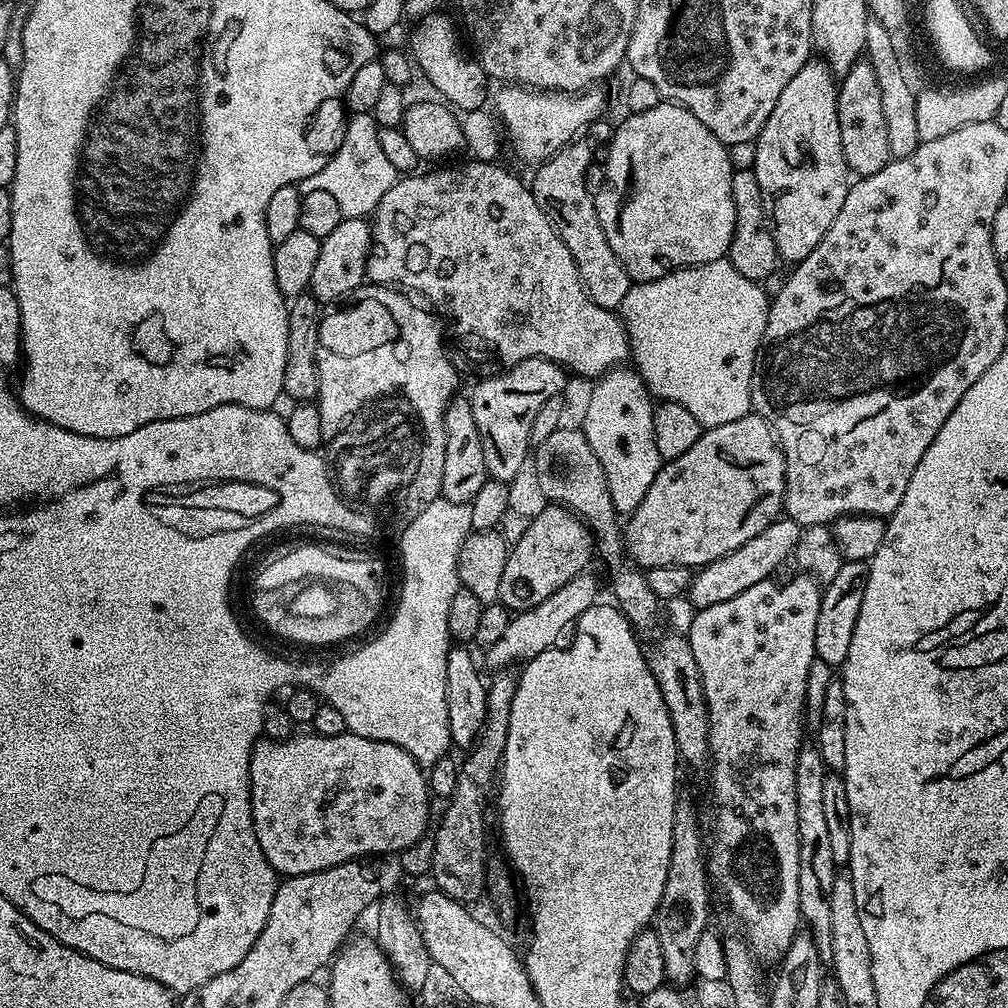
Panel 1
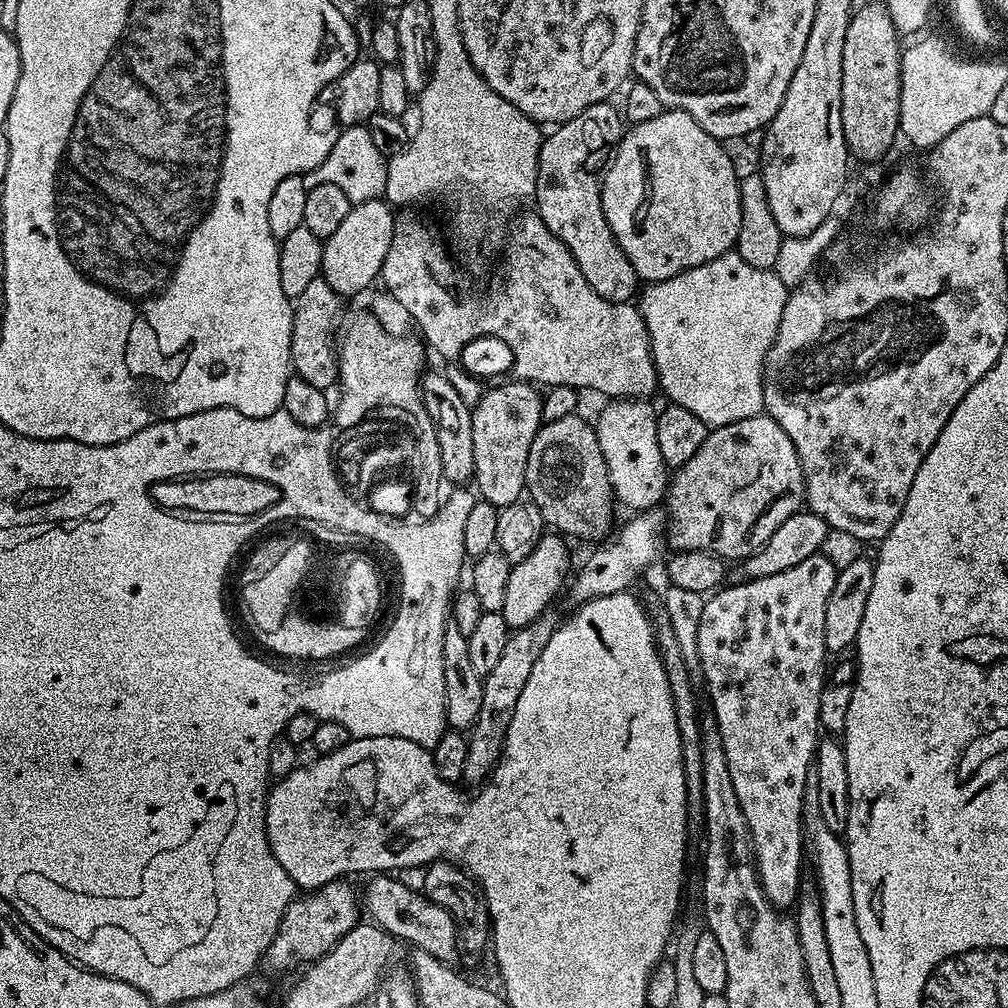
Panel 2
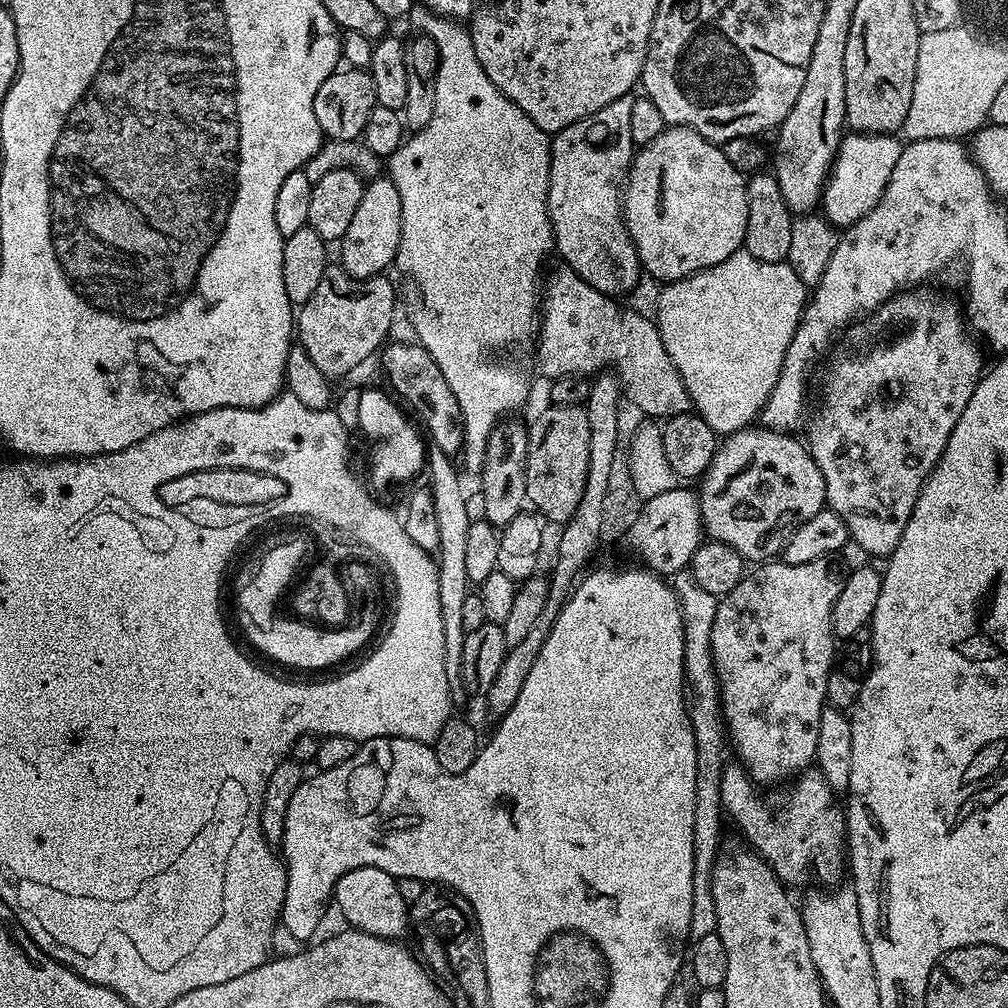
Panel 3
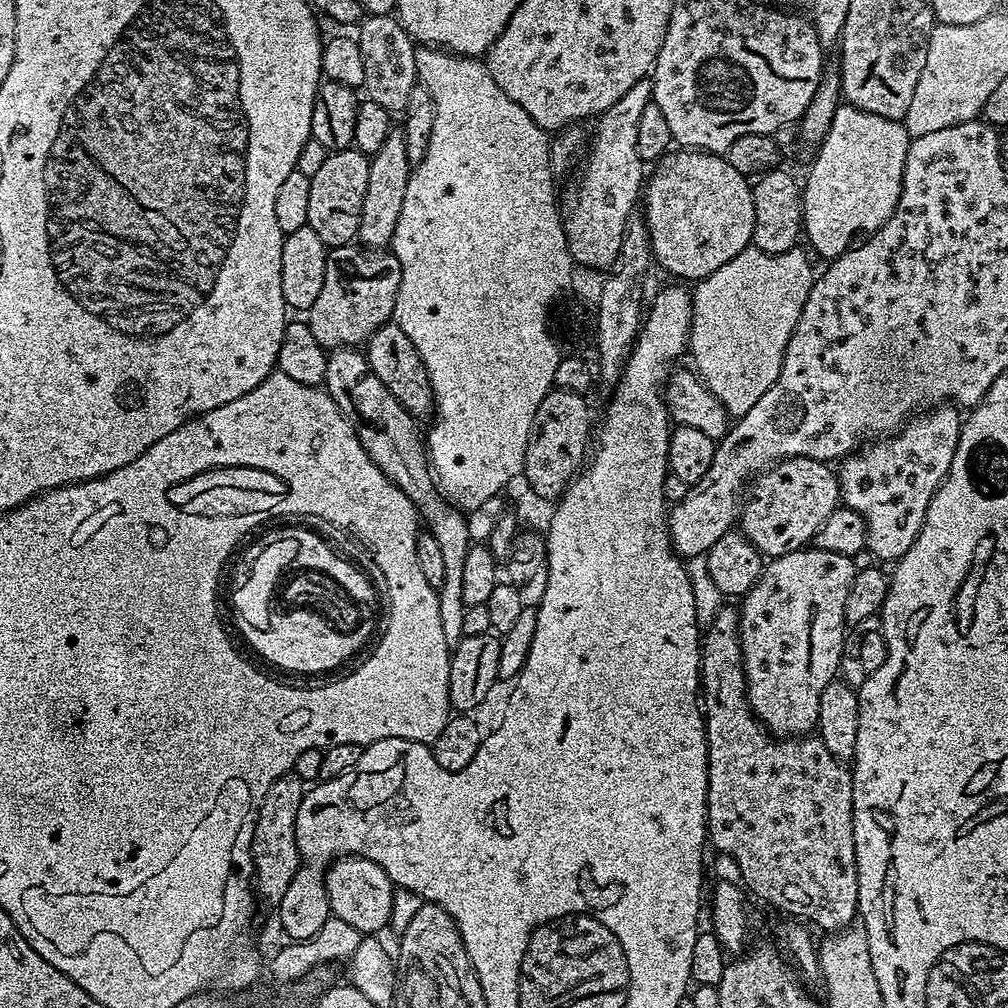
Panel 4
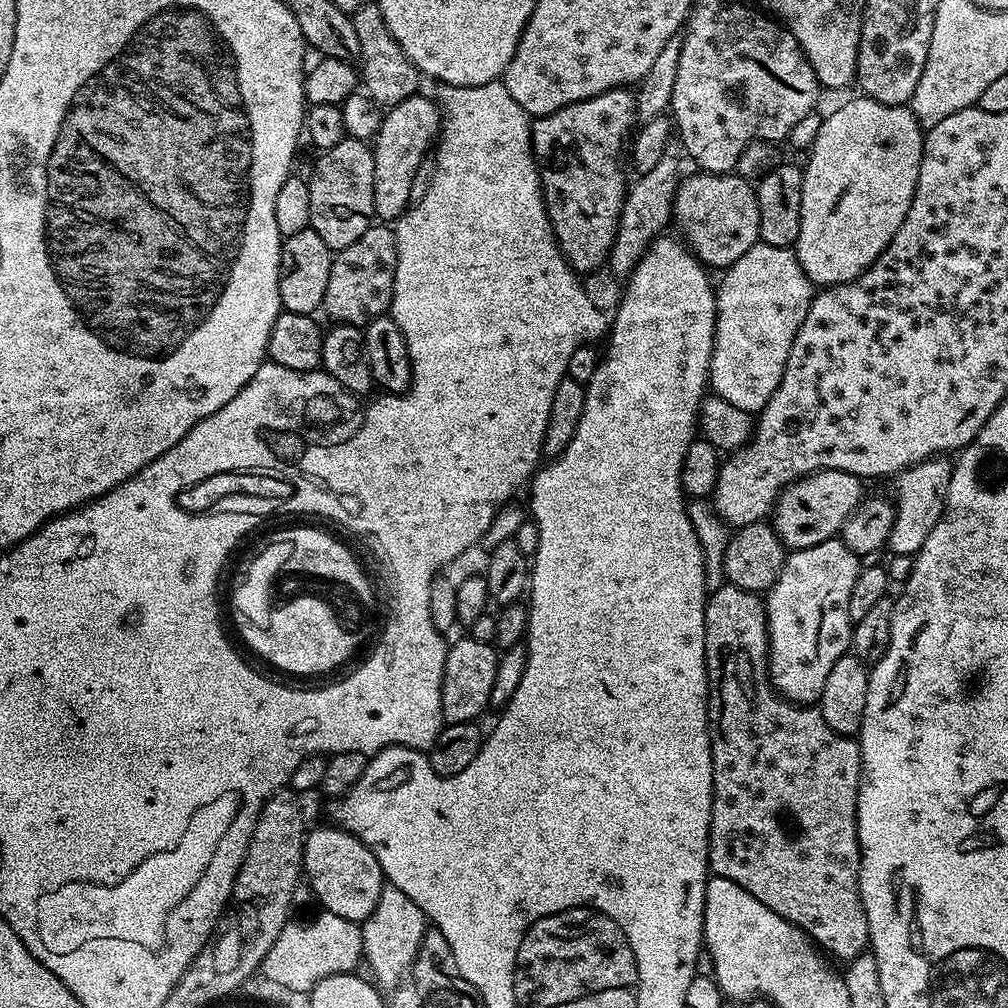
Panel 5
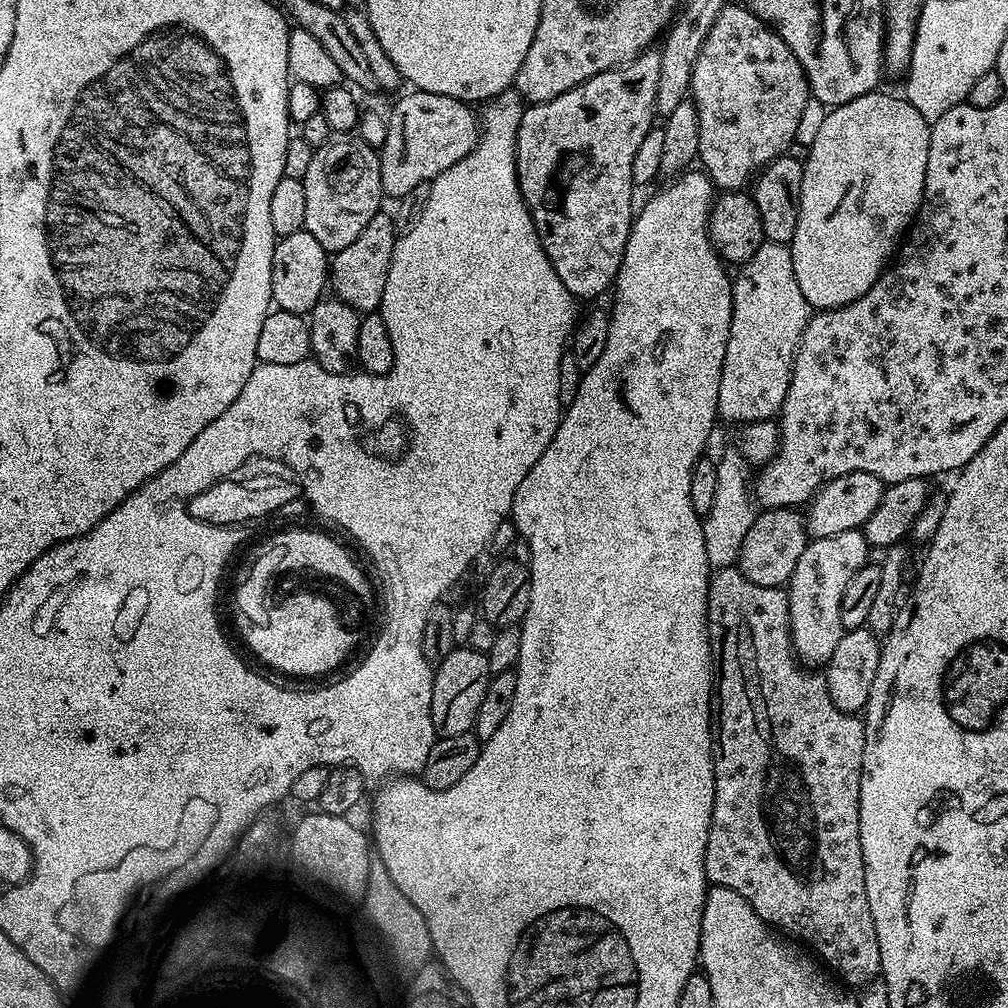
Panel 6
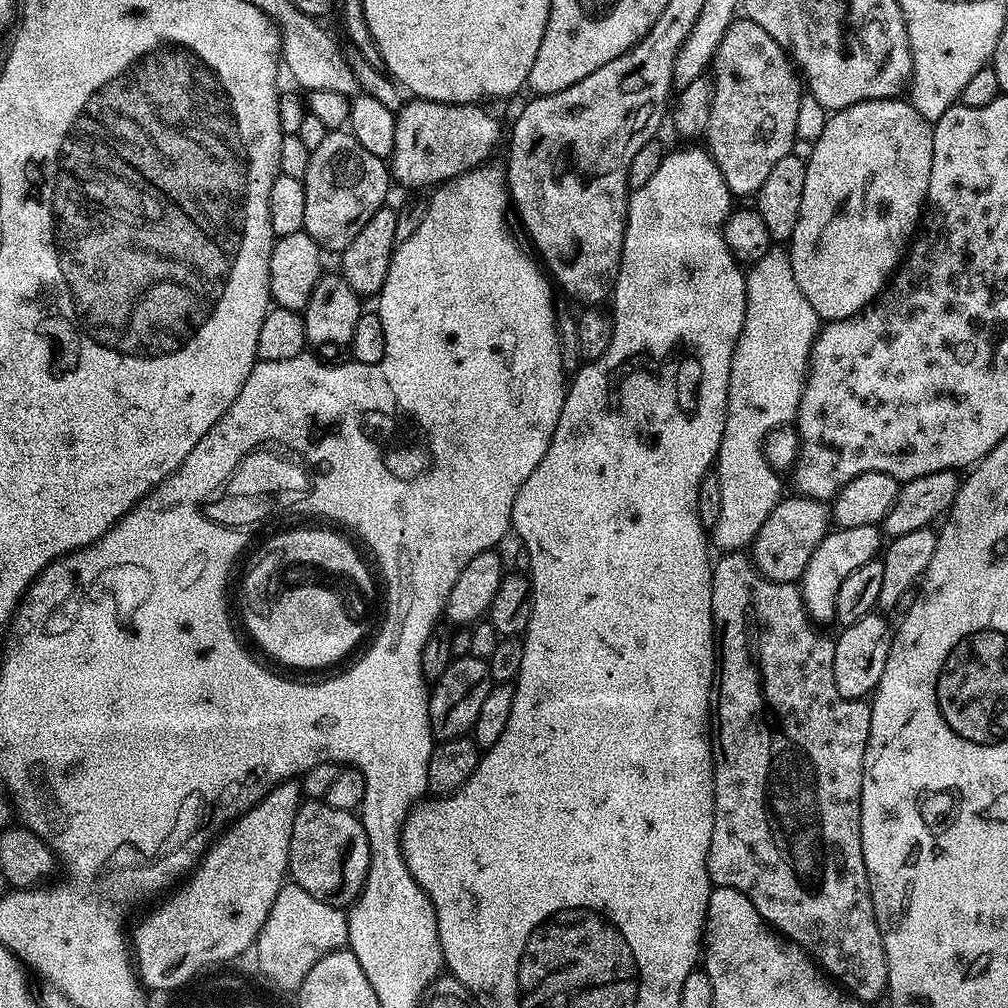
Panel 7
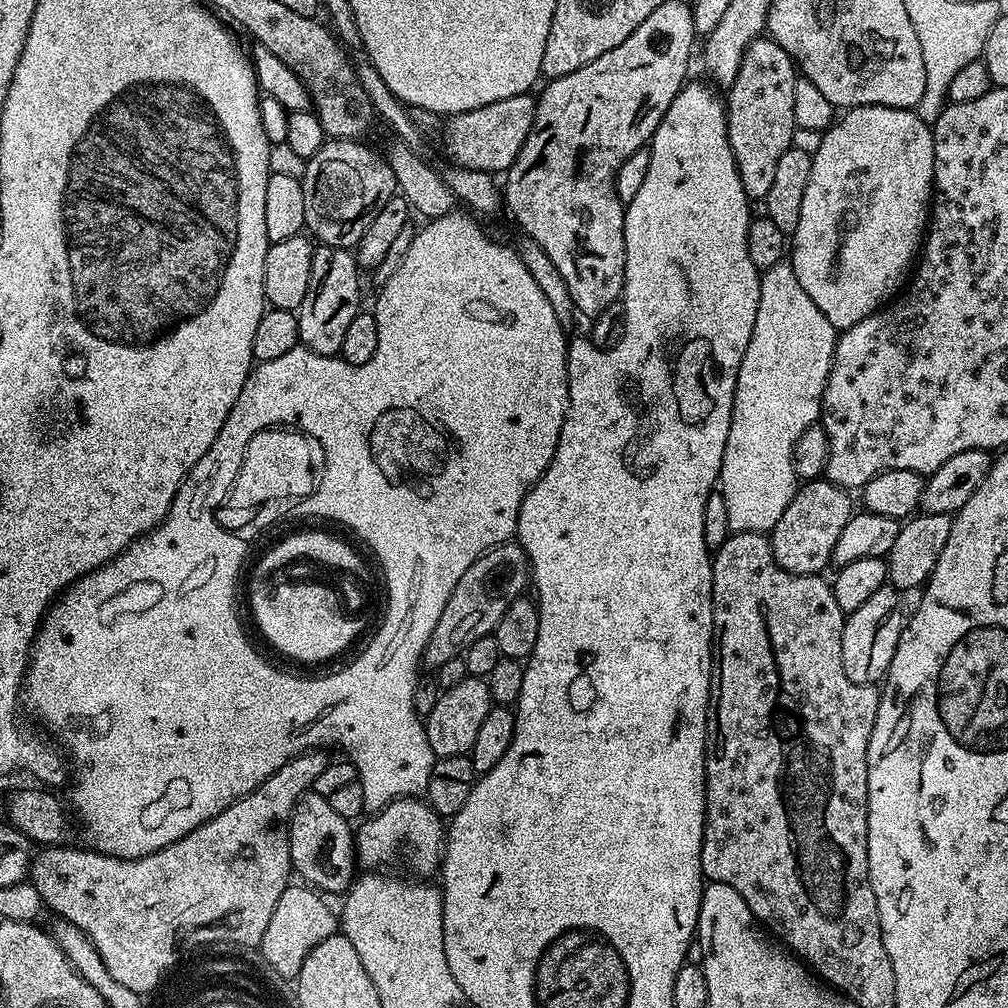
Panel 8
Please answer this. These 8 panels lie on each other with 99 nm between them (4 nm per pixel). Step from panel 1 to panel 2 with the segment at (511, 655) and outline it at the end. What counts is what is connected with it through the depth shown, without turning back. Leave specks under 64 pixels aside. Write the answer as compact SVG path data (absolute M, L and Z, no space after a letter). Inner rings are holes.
M657 506L650 508L648 511L637 511L632 516L633 520L628 520L620 528L620 533L613 535L606 543L596 546L588 556L588 561L581 566L580 570L575 571L570 587L567 589L568 596L573 600L573 605L579 606L590 602L594 598L606 598L610 594L629 591L633 586L632 583L639 578L640 572L644 572L660 556L660 551L666 548L666 512L663 507Z

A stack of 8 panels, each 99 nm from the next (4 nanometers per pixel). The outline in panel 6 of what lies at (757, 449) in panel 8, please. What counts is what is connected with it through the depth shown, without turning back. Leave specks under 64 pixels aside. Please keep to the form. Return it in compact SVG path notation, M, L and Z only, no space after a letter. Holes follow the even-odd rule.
M765 242L760 245L758 251L748 260L743 261L740 273L735 273L732 281L732 321L730 322L730 338L726 342L726 358L722 362L722 382L718 382L718 416L721 421L729 420L735 426L743 426L759 420L771 420L779 413L784 405L786 390L790 386L792 377L792 360L796 356L796 347L800 344L800 335L804 333L804 327L808 325L810 309L806 298L802 298L802 289L798 286L798 278L794 278L794 262L792 261L792 249L787 244L774 244ZM732 450L721 460L715 461L718 474L718 486L714 489L714 506L703 517L704 541L706 542L706 558L709 569L730 568L737 563L742 546L742 538L754 526L754 518L758 511L754 503L754 492L750 487L749 465L739 451Z

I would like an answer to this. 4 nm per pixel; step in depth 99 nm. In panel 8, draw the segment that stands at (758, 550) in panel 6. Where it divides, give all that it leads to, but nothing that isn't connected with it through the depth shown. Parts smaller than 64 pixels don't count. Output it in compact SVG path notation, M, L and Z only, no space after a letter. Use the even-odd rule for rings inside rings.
M826 478L801 483L790 506L786 506L782 518L778 518L770 533L772 553L778 566L790 570L790 574L815 576L823 573L823 568L832 564L834 546L846 522L850 522L854 514L852 500L848 496L851 495L845 489L830 483Z

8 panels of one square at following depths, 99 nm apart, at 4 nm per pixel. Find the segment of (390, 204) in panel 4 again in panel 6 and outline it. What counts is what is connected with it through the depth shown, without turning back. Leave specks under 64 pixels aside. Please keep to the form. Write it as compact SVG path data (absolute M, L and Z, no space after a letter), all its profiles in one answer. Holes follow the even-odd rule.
M408 90L408 93L397 102L388 116L388 129L384 132L384 145L379 145L380 177L385 197L401 198L413 190L419 183L432 181L438 174L450 170L470 150L474 150L480 138L480 125L477 113L471 112L469 105L458 98L450 98L446 94L434 94L419 90Z

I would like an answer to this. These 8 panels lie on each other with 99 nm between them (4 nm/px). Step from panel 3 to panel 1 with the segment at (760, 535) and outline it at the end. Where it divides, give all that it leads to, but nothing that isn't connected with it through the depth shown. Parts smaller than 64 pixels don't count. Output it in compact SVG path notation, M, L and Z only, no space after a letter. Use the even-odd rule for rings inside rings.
M749 414L738 418L738 422L726 422L726 426L701 431L698 442L694 442L694 446L690 446L690 450L686 450L686 454L669 460L663 465L657 477L654 478L654 482L651 483L649 490L646 491L646 496L642 498L641 504L627 517L628 524L626 522L623 525L625 553L627 553L629 560L644 570L654 566L682 566L683 568L699 570L704 565L730 554L730 550L738 550L738 546L746 546L746 542L750 542L750 538L762 534L762 530L766 530L766 526L770 526L777 520L784 507L785 478L784 450L781 448L780 441L777 440L772 427L761 416Z

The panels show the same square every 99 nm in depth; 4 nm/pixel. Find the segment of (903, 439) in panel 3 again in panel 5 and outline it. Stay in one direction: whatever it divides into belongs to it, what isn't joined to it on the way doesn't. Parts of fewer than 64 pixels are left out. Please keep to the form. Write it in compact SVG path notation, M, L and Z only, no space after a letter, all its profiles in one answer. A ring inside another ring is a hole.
M934 456L931 460L923 460L910 466L905 472L896 473L894 477L896 521L888 538L887 551L912 558L920 551L922 542L930 538L930 530L934 530L934 526L938 526L938 522L944 517L944 509L948 503L952 465L951 459Z

